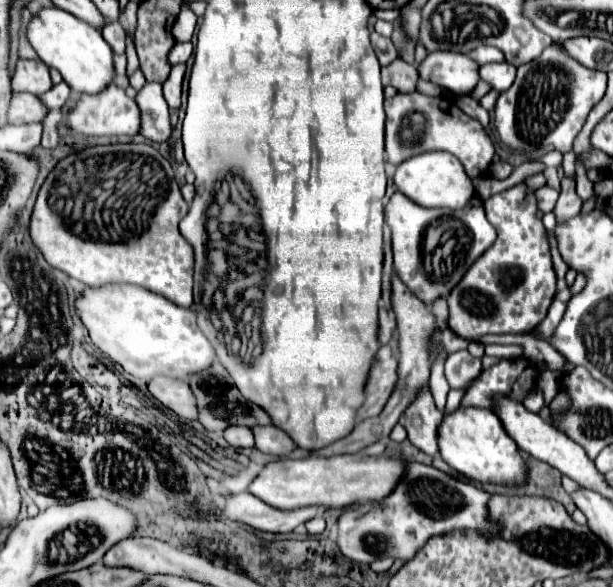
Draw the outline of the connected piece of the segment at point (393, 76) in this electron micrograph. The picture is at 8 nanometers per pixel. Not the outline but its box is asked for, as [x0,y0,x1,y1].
[382,58,418,92]

